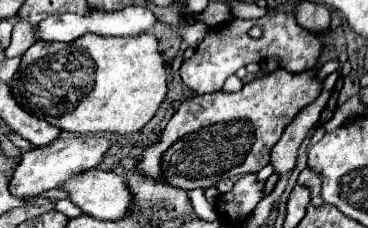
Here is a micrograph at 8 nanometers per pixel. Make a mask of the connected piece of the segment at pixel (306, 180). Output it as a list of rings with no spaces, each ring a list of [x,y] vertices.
[[[309,167],[301,171],[299,179],[297,179],[297,185],[303,185],[307,189],[311,189],[311,203],[313,205],[321,205],[321,179],[317,177],[317,173],[313,173]]]

